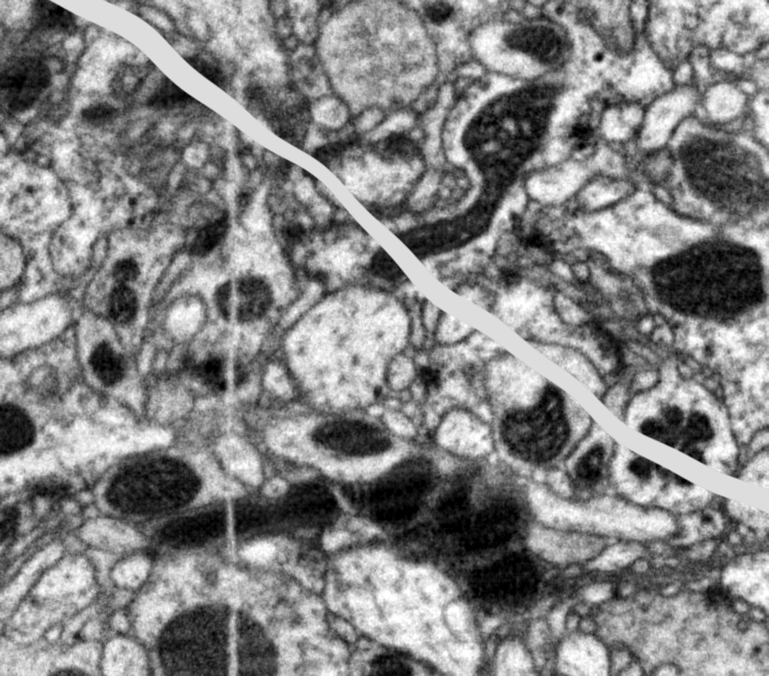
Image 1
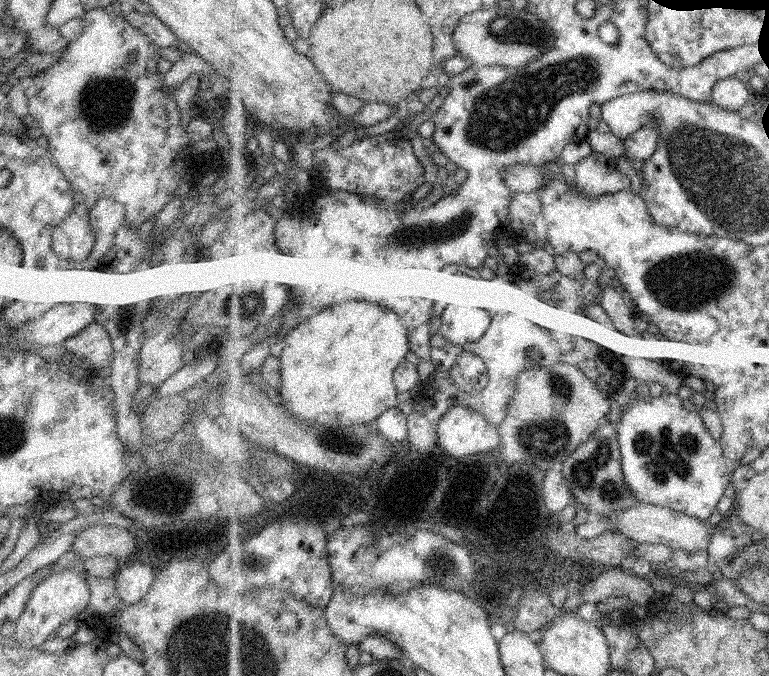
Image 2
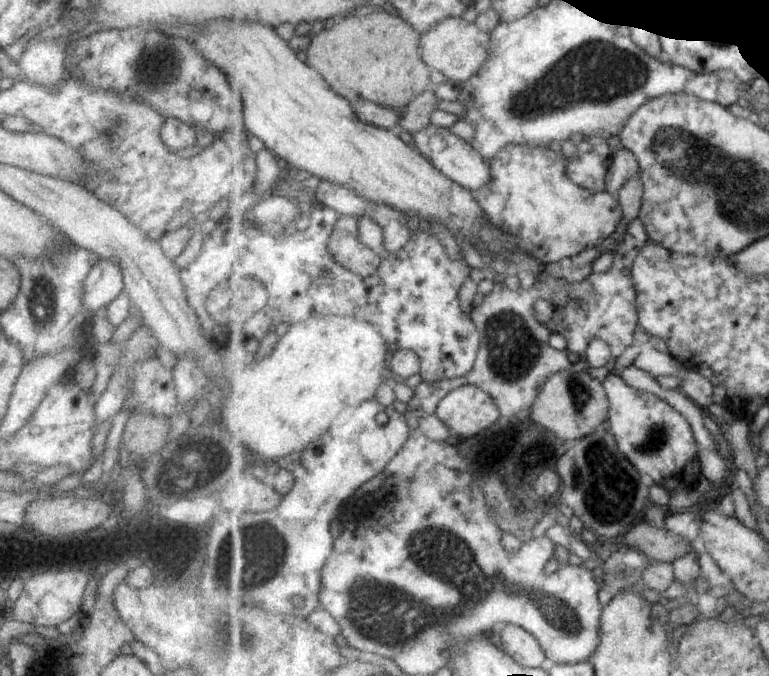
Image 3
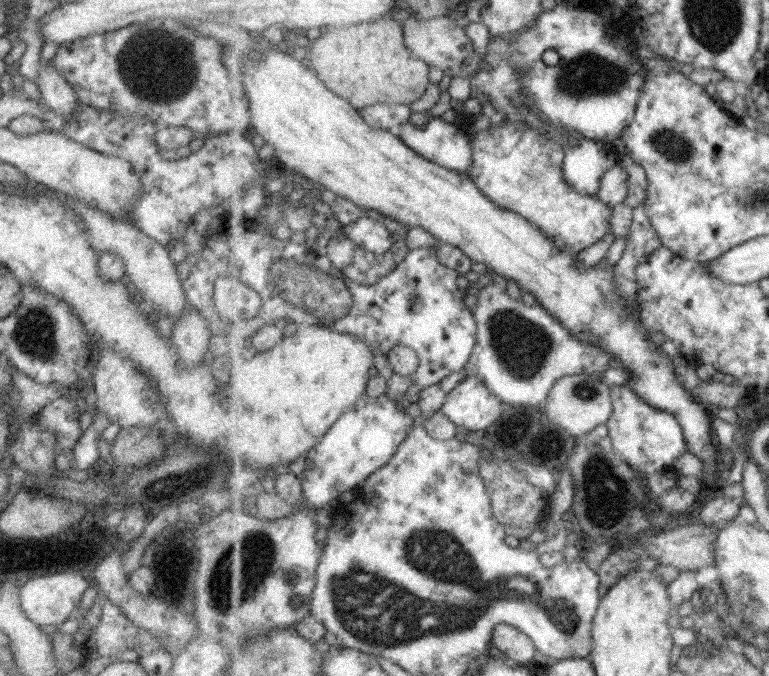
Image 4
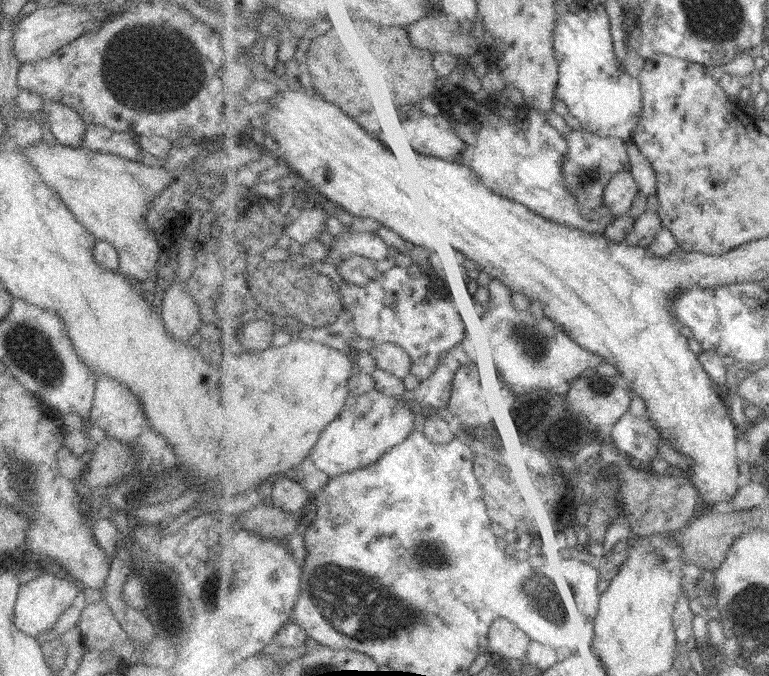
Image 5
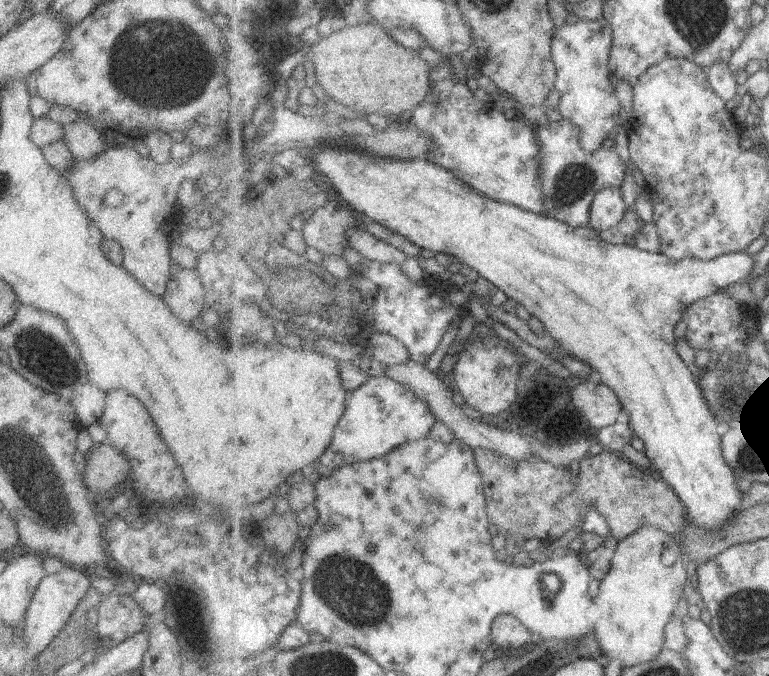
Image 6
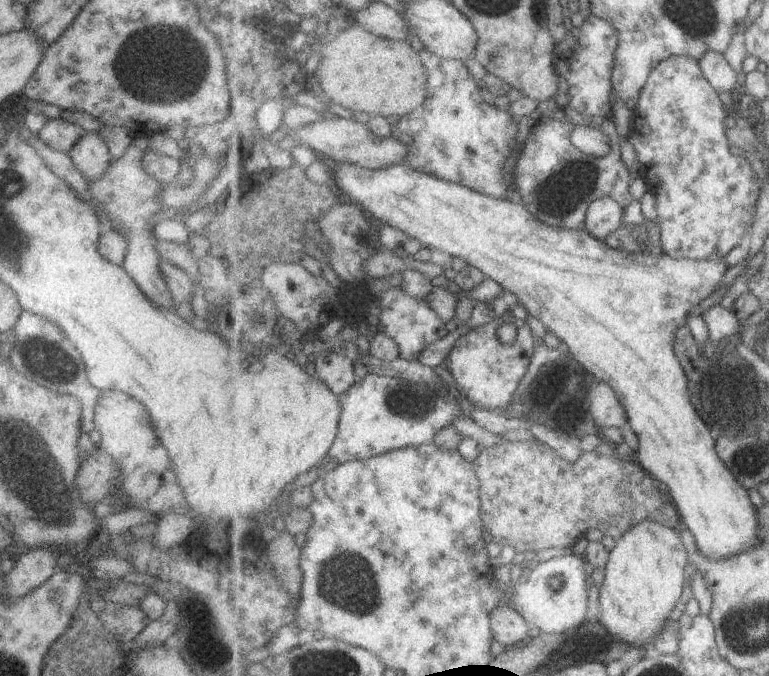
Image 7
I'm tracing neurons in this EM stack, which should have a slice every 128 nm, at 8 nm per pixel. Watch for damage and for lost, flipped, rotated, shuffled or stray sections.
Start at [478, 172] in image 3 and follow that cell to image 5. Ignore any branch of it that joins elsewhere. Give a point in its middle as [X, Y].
[436, 136]

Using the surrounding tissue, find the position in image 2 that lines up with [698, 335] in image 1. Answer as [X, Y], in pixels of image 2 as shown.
[693, 339]

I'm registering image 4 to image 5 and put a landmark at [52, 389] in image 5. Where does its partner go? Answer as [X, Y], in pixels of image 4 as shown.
[59, 386]

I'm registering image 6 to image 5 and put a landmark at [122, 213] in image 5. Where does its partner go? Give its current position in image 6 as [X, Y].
[129, 210]

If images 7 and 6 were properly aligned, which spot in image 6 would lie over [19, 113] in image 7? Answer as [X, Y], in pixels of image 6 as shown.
[19, 113]

